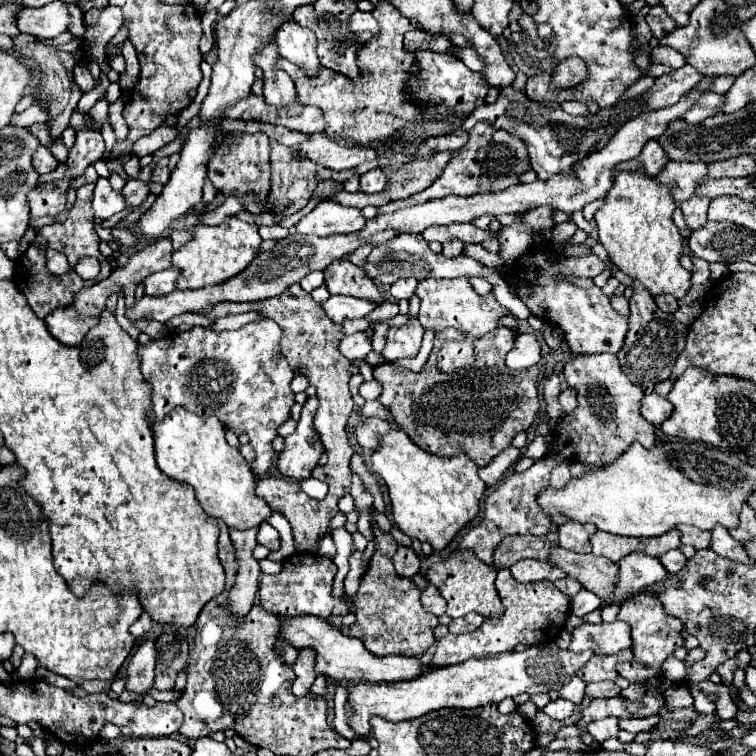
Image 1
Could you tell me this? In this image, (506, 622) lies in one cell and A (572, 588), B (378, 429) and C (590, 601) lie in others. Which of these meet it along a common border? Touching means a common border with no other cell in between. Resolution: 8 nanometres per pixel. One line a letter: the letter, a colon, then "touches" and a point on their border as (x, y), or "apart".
A: touches (560, 590)
B: apart
C: touches (569, 605)

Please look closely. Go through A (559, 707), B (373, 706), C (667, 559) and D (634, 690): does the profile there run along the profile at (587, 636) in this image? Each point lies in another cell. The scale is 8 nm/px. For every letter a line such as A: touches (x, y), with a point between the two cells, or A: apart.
A: apart
B: touches (582, 651)
C: apart
D: apart

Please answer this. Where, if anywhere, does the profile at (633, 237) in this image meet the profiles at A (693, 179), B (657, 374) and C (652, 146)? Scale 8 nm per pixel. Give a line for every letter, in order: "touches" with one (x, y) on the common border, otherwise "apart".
A: touches (670, 189)
B: touches (645, 287)
C: touches (634, 170)

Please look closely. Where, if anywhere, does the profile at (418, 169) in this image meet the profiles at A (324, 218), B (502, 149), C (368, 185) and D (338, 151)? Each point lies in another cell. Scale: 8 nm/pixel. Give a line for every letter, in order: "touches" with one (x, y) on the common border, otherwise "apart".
A: touches (344, 205)
B: touches (424, 188)
C: touches (376, 192)
D: apart

